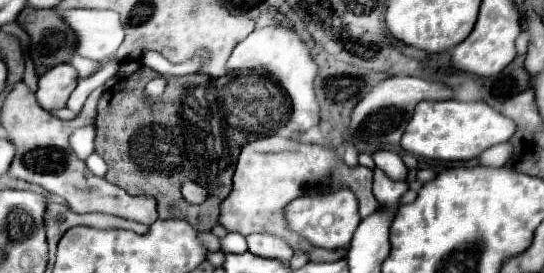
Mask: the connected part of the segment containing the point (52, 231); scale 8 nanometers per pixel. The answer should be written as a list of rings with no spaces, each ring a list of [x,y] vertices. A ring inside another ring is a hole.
[[[48,202],[46,236],[48,236],[50,252],[54,250],[58,240],[64,236],[64,232],[74,228],[74,226],[90,226],[90,228],[100,228],[100,230],[124,228],[124,230],[134,230],[136,234],[146,234],[148,232],[148,226],[138,224],[138,222],[130,222],[130,220],[124,220],[124,218],[114,218],[114,216],[108,216],[108,214],[76,214],[64,204]]]

